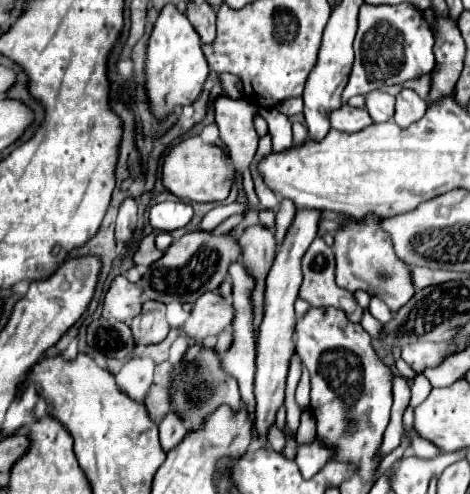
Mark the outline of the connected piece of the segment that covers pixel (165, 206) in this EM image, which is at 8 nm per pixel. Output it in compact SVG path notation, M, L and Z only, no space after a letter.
M161 202L151 208L151 226L163 232L171 232L183 228L191 222L193 208L183 202Z

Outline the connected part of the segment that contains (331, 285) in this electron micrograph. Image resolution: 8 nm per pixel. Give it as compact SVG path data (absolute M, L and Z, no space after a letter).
M315 238L303 256L303 284L299 288L299 298L311 302L311 306L339 308L351 322L361 322L363 308L357 304L353 292L335 284L333 250L321 238Z

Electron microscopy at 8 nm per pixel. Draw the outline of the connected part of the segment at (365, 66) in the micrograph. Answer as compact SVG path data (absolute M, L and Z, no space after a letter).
M409 2L401 4L363 4L359 10L359 28L355 36L355 62L349 76L349 84L343 90L343 102L351 96L367 94L375 88L401 84L423 74L429 74L435 66L433 56L433 34L425 20L423 10Z

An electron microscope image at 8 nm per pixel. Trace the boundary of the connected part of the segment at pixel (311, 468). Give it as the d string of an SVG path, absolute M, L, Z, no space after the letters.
M317 440L309 446L299 446L299 452L297 452L297 466L301 470L301 476L303 478L313 478L329 460L331 452L325 450Z

